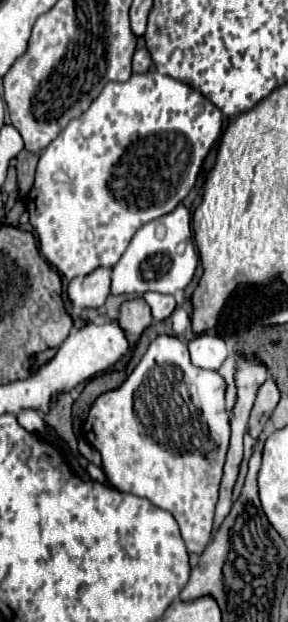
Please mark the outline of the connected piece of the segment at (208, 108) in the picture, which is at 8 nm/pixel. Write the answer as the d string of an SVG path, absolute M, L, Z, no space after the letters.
M145 72L127 82L109 82L89 110L43 150L37 164L27 210L45 260L67 280L99 266L115 266L141 226L169 214L189 194L207 152L221 136L221 124L223 114L203 94L165 74Z

